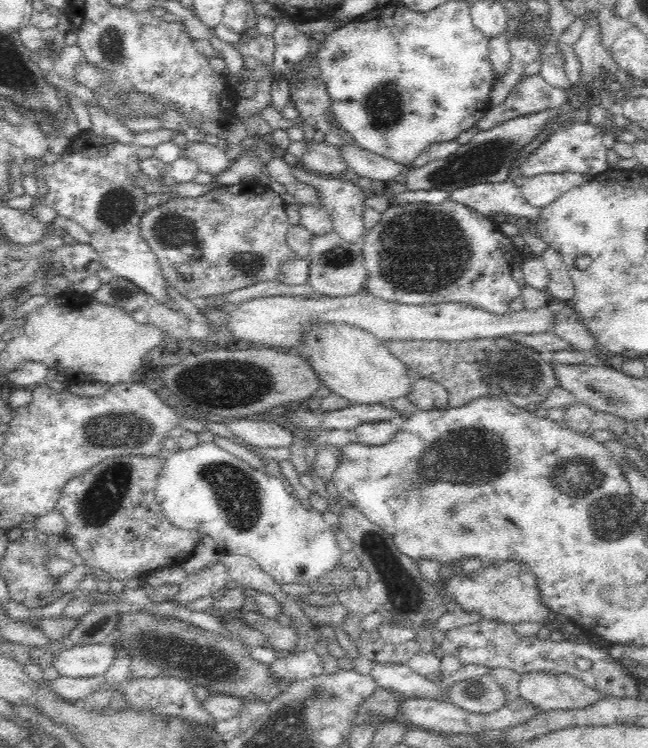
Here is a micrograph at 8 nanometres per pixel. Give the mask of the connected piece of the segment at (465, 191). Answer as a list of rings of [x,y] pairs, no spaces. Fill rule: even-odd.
[[[509,179],[499,183],[471,184],[450,191],[449,199],[483,215],[503,213],[512,214],[518,218],[526,216],[531,224],[538,220],[541,210],[528,204],[522,196],[520,187]]]

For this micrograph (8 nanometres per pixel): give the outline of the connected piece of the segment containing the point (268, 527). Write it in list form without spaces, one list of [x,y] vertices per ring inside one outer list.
[[[200,442],[194,448],[167,453],[157,481],[155,500],[166,525],[210,536],[224,554],[248,556],[279,585],[294,582],[304,585],[316,580],[336,567],[343,553],[326,516],[313,508],[307,510],[292,498],[282,477],[252,468],[215,442]]]

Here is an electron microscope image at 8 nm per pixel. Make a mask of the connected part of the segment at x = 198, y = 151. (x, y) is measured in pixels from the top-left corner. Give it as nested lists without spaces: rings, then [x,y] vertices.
[[[206,142],[186,146],[185,149],[182,149],[180,156],[193,160],[200,172],[208,172],[212,176],[224,172],[231,165],[226,153],[218,146]]]

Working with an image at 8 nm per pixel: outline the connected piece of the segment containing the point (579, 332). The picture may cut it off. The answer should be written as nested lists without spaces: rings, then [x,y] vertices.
[[[551,301],[548,307],[555,312],[555,323],[552,325],[552,333],[564,342],[574,346],[578,352],[587,353],[596,349],[597,341],[591,337],[585,324],[577,315],[577,312],[565,303]]]

